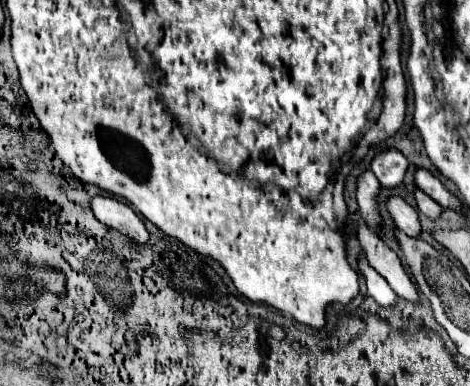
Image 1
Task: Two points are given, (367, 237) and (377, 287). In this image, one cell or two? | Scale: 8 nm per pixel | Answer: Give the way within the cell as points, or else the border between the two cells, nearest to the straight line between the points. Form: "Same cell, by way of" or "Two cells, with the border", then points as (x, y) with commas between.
Two cells, with the border (364, 255), (367, 262), (382, 277), (386, 278), (386, 281), (399, 295), (399, 298)

